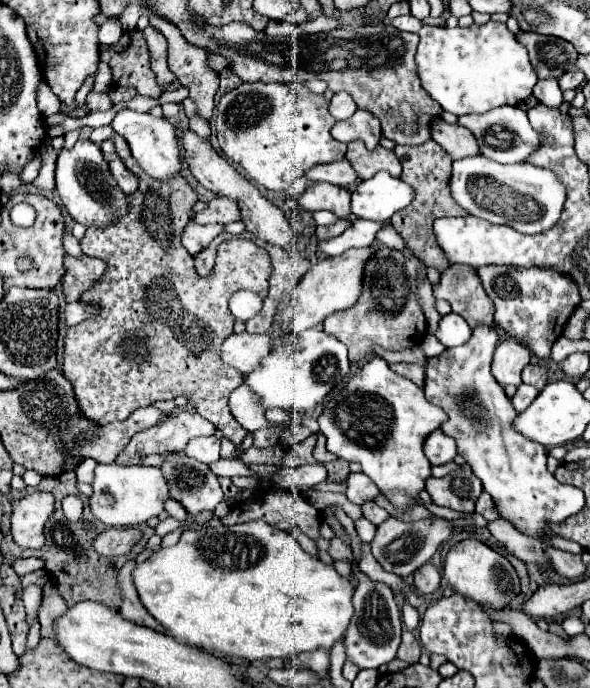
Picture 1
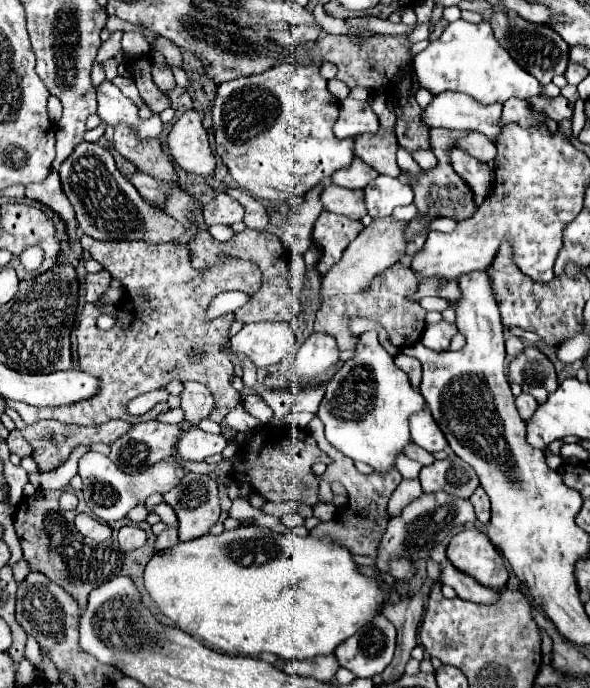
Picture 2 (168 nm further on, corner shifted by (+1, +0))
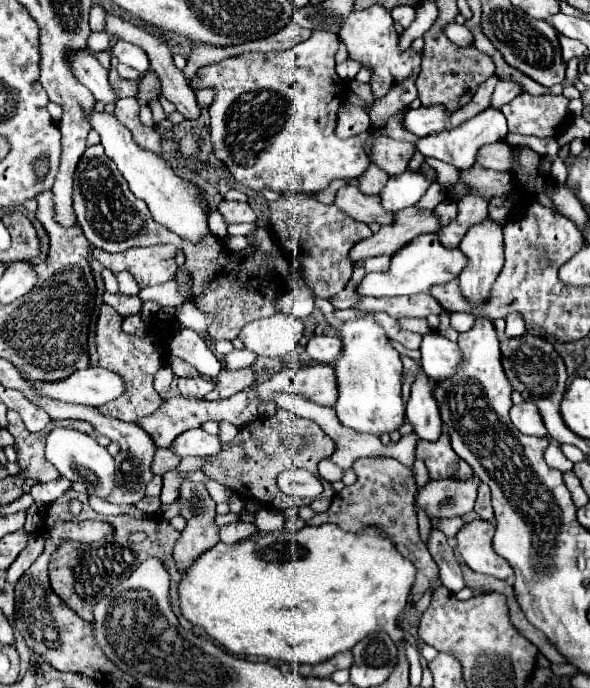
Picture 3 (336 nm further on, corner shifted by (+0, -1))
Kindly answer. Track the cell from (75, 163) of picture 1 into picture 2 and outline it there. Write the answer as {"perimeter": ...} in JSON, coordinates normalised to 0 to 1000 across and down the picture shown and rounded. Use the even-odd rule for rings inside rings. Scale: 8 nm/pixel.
{"perimeter":[[[137,206],[117,233],[100,247],[107,279],[127,302],[134,331],[171,352],[205,352],[205,349],[246,349],[253,355],[273,355],[300,349],[314,334],[286,311],[249,297],[232,273],[198,250],[192,227],[164,206]]]}

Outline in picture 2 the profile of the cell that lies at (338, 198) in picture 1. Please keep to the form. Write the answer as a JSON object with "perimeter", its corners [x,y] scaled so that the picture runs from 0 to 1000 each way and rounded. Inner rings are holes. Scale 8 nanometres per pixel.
{"perimeter":[[[561,267],[547,276],[544,294],[554,308],[581,311],[595,320],[612,320],[622,311],[619,294],[615,294],[615,276],[592,276],[592,273]]]}

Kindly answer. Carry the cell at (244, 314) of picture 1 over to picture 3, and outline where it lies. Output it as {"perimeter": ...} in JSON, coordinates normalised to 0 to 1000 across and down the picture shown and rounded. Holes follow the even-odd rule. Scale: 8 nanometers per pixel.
{"perimeter":[[[319,440],[319,443],[305,443],[305,446],[298,449],[298,464],[302,464],[312,475],[319,475],[319,478],[325,478],[325,481],[332,481],[332,484],[349,484],[349,478],[356,475],[363,458],[356,458],[356,455],[346,458],[342,452],[336,452],[332,446],[325,446],[325,443]]]}

